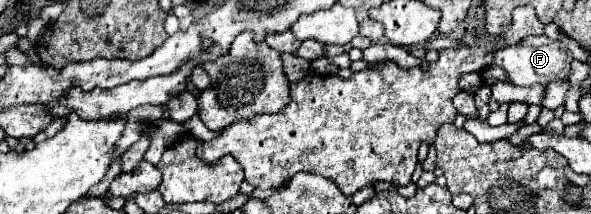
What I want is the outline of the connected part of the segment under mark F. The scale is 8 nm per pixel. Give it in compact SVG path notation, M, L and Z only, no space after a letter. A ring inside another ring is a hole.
M542 35L542 37L528 37L518 45L504 47L504 49L496 51L494 63L508 71L512 85L530 87L536 83L550 83L552 79L566 79L566 75L570 73L572 53L562 41L556 41L556 39Z

